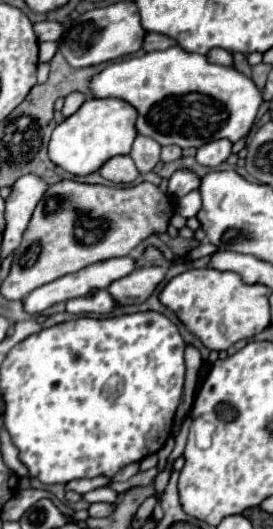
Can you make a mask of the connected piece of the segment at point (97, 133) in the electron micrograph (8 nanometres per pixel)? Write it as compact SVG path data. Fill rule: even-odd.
M87 99L77 113L55 127L49 141L49 159L73 175L95 173L107 159L127 155L137 137L137 109L121 99Z

